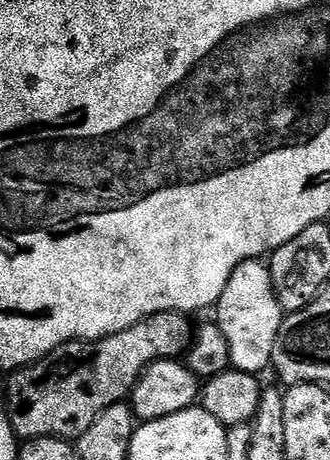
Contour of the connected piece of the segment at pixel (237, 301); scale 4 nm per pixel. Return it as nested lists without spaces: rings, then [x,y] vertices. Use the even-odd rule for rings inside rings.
[[[250,260],[241,264],[215,307],[215,322],[223,336],[227,336],[232,369],[254,376],[260,375],[260,370],[270,369],[275,340],[283,321],[281,301],[277,299],[277,290],[273,287],[273,271],[263,263],[261,260]]]

